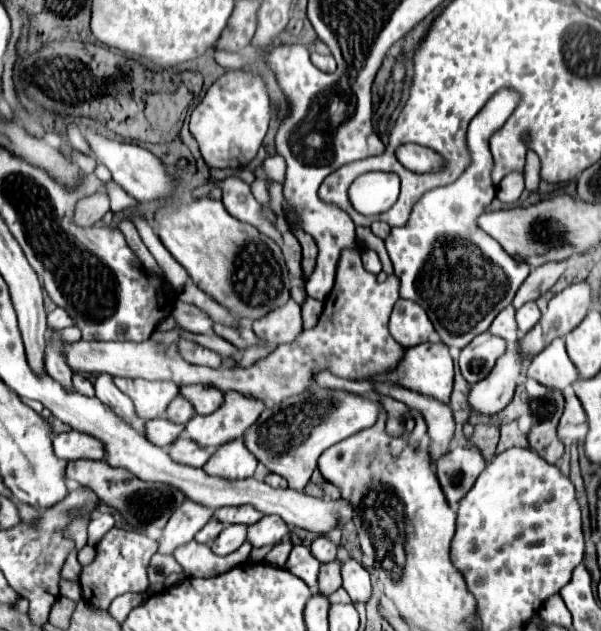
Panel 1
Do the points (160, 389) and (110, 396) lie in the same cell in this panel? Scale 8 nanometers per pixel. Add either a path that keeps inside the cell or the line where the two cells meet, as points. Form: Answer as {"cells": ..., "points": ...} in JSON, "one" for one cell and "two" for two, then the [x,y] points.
{"cells":"two","points":[[112,377],[114,385],[117,388],[119,388],[121,392],[128,394],[133,399],[134,407],[136,408],[137,414],[147,421]]}

